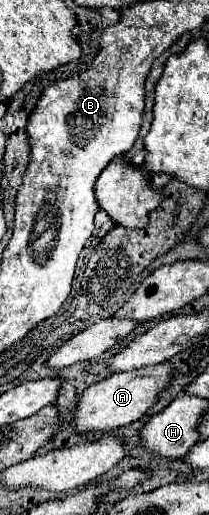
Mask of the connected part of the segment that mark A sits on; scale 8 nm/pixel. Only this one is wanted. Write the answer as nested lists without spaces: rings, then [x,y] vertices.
[[[155,364],[147,368],[139,368],[133,372],[121,372],[121,374],[109,374],[107,378],[91,384],[85,388],[85,392],[77,398],[77,406],[71,414],[71,426],[77,434],[85,436],[89,432],[113,432],[125,424],[131,424],[139,416],[143,416],[155,402],[157,394],[165,384],[169,382],[169,364]]]

